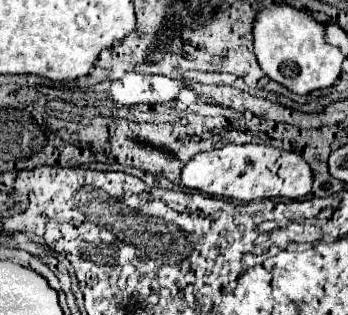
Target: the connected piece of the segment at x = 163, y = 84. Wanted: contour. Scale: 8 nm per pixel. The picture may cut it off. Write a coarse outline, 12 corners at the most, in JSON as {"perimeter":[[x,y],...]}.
{"perimeter":[[127,73],[113,81],[123,105],[171,103],[187,89],[165,75]]}

